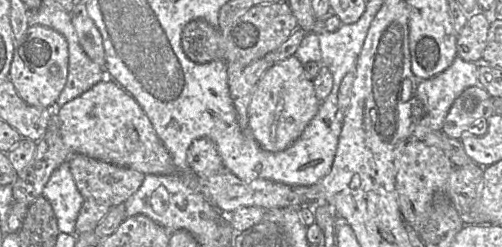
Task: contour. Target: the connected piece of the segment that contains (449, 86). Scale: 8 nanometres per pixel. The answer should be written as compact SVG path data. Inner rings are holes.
M456 57L443 72L425 80L419 80L416 101L424 110L418 124L441 130L454 101L468 87L478 84L479 63L467 62Z

